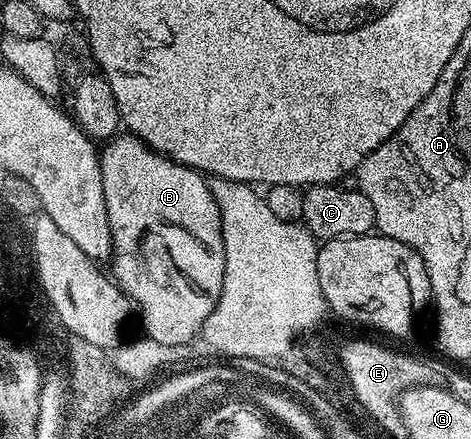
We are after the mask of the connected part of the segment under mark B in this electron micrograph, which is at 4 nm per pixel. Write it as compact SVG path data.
M130 132L120 133L110 139L102 147L99 155L99 167L101 168L101 188L105 188L105 212L109 222L109 232L111 233L111 252L113 263L115 262L114 281L120 290L128 296L134 294L187 294L187 306L151 306L143 314L143 326L146 337L161 341L162 344L188 345L190 338L202 331L205 320L213 312L217 300L221 296L223 287L223 277L225 276L225 244L223 243L223 233L221 232L221 216L217 208L217 200L213 200L213 192L209 192L207 178L200 171L192 170L189 166L183 166L180 162L175 162L171 158L166 158L164 154L158 154L156 150L147 146L140 138L135 137Z

